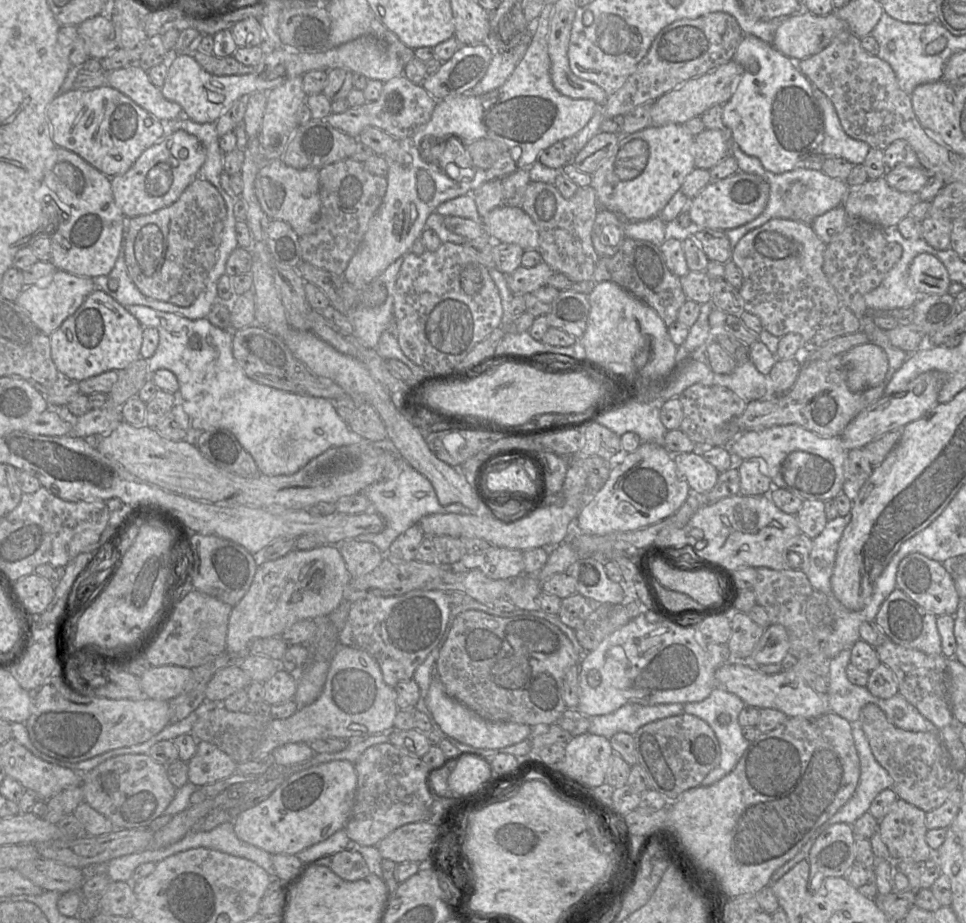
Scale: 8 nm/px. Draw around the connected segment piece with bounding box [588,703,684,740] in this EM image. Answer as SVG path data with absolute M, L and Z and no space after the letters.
M627 703L613 713L588 717L588 733L603 736L608 740L619 732L634 735L639 728L648 723L683 714L683 705L673 703L644 706Z

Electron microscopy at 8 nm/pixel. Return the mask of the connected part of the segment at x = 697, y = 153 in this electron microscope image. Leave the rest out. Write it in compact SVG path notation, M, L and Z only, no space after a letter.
M705 129L694 137L693 157L696 168L710 170L730 154L731 142L716 129Z

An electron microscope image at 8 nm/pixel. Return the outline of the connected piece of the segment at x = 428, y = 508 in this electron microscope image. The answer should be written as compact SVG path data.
M386 452L386 478L369 485L363 493L371 503L371 510L383 517L385 528L380 533L359 535L355 540L374 544L384 555L388 553L392 542L399 535L408 528L417 525L419 520L426 515L472 513L460 503L441 505L429 480L397 455L396 452Z

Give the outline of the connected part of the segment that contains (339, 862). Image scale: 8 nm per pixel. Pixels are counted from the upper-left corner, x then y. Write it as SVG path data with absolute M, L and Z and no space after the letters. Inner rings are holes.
M343 850L318 861L317 865L330 868L336 875L347 881L365 878L370 870L357 851Z

